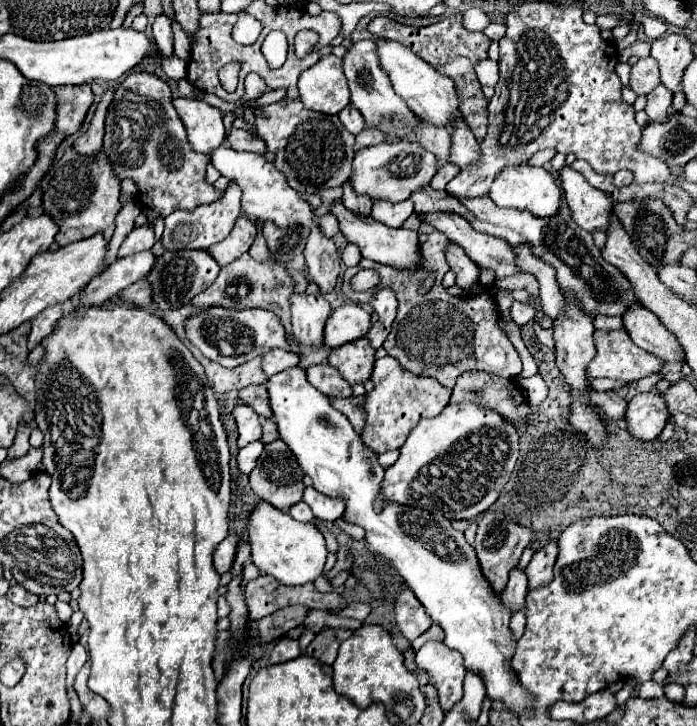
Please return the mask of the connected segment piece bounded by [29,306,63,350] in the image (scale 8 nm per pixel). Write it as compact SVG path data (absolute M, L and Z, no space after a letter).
M51 306L51 308L43 310L33 320L33 328L31 328L31 334L29 334L29 350L33 350L37 344L41 344L41 340L47 338L55 330L55 324L61 318L63 318L63 306Z

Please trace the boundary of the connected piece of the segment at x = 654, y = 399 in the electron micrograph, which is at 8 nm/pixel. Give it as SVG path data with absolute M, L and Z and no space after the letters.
M657 392L637 394L625 412L627 432L637 440L655 440L667 424L667 406Z

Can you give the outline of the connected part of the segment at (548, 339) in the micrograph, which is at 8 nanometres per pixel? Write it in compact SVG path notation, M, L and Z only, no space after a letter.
M537 322L534 324L534 330L538 340L553 351L554 341L553 341L553 327L549 329L543 329Z

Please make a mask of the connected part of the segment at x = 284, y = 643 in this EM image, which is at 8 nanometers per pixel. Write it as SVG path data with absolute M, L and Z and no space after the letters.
M281 638L269 654L269 664L283 664L297 656L299 656L299 642L291 638Z

